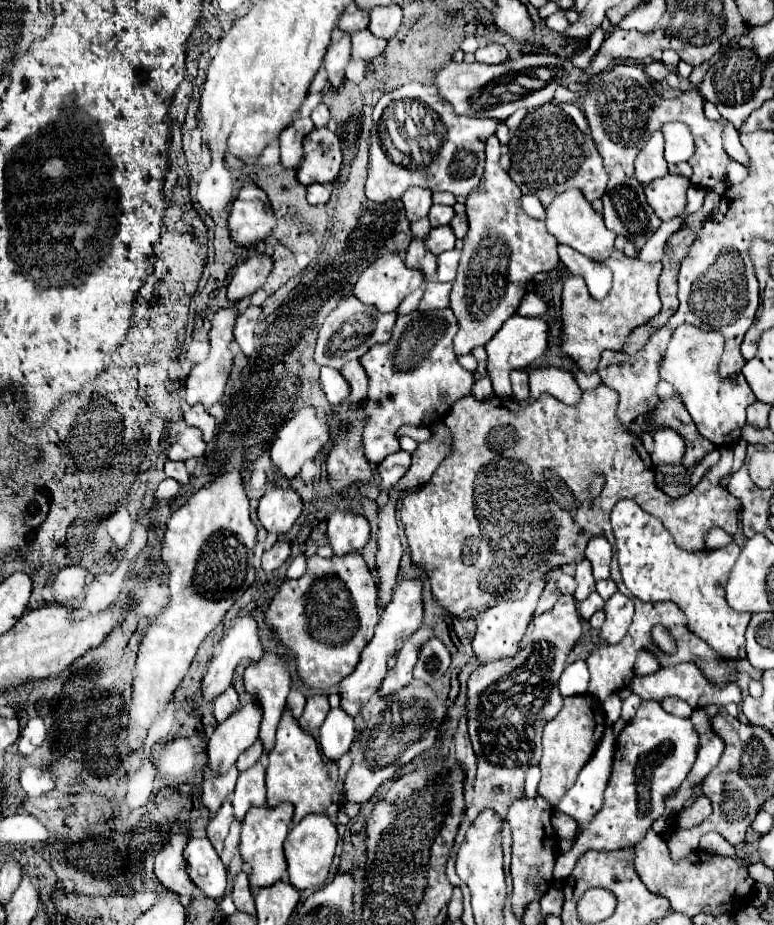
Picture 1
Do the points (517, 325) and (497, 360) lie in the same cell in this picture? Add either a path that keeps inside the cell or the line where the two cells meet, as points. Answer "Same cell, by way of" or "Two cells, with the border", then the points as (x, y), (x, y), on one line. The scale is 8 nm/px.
Same cell, by way of (510, 343)

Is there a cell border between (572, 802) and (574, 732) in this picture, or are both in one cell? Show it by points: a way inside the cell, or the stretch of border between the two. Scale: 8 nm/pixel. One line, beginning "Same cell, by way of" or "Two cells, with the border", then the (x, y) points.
Two cells, with the border (556, 808), (559, 801), (566, 795), (566, 792), (575, 784), (580, 770), (582, 770), (586, 762), (594, 754), (608, 724)

